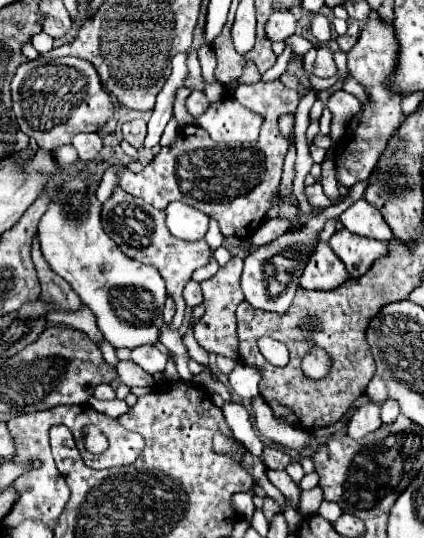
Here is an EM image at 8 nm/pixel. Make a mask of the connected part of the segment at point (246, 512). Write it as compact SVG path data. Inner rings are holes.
M246 491L246 493L234 493L232 495L232 507L234 507L234 511L242 517L242 519L250 519L252 517L252 513L254 513L254 503L252 503L252 495L254 495L254 491Z

